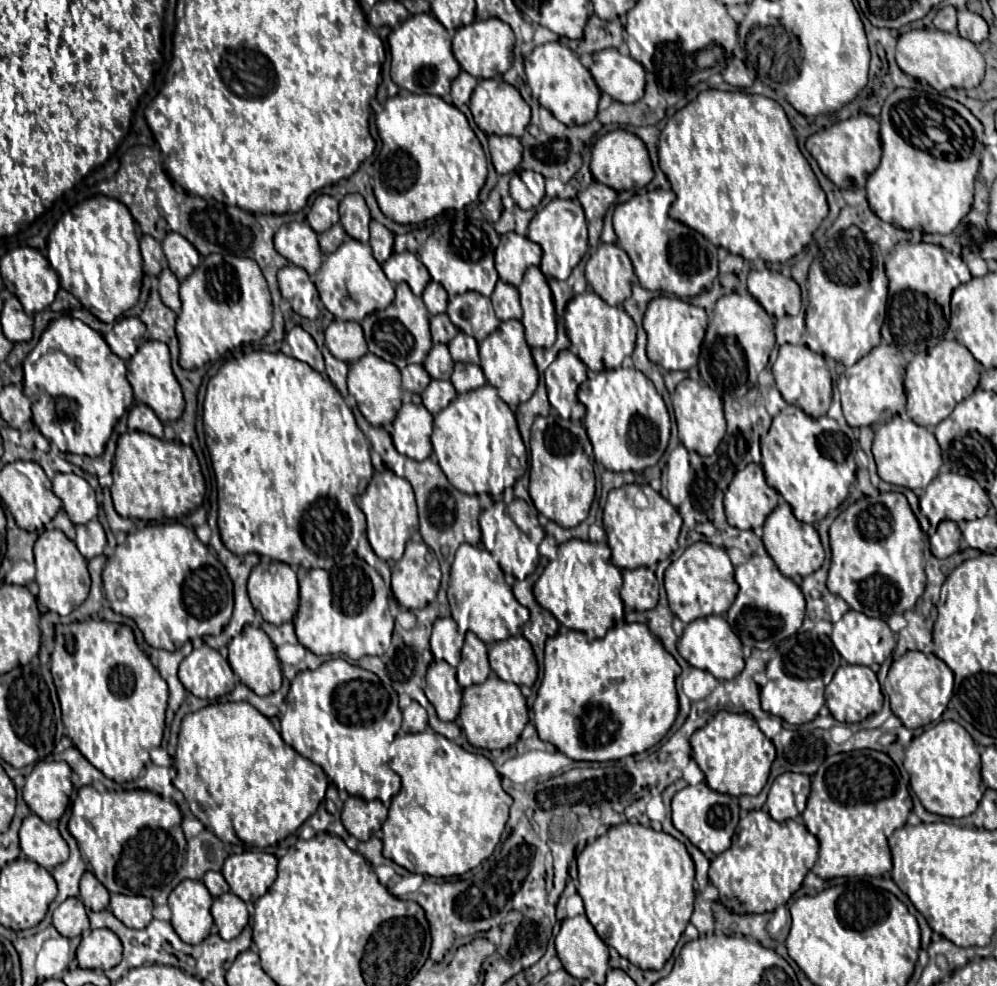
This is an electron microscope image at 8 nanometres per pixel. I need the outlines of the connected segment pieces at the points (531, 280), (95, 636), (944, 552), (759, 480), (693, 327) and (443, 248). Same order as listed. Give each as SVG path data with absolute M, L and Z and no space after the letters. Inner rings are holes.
M529 267L525 271L519 293L527 345L551 347L557 338L556 312L551 289L539 267Z
M93 619L59 625L51 673L67 737L83 757L111 781L125 783L139 777L151 749L161 745L169 693L159 671L153 671L149 657L137 647L131 629Z
M941 521L935 535L931 537L931 553L937 559L955 555L961 549L961 531L953 521Z
M749 463L737 471L725 491L725 515L737 529L763 527L778 504L779 494L765 483L763 467Z
M655 297L645 311L643 327L647 331L647 357L665 371L687 371L697 365L701 343L707 329L707 313L679 297Z
M457 213L451 217L445 219L445 223L437 227L435 233L425 241L423 249L419 251L419 259L427 267L431 279L441 283L451 297L467 291L477 291L489 297L499 279L493 263L493 253L499 245L499 235L487 221L469 219L465 213Z

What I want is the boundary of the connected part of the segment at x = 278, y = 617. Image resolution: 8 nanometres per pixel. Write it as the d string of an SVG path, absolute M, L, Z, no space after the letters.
M261 557L259 565L255 565L255 569L249 575L247 591L249 591L249 599L251 599L253 607L255 607L255 611L259 611L261 617L271 625L283 625L283 623L291 621L295 617L297 609L299 609L297 575L289 565L285 565L281 561Z

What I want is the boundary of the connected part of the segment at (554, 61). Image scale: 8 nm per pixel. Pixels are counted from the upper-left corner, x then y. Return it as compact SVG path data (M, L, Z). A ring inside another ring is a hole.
M557 41L537 45L525 61L525 75L533 97L541 103L541 107L549 109L553 117L559 119L561 123L583 125L595 117L601 95L599 87L595 85L591 73L581 65L579 57L569 47Z

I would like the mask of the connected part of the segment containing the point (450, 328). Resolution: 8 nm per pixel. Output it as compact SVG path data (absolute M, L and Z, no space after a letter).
M445 313L431 317L433 343L449 343L455 335L457 335L457 329L455 329L455 325L451 325L451 321Z

